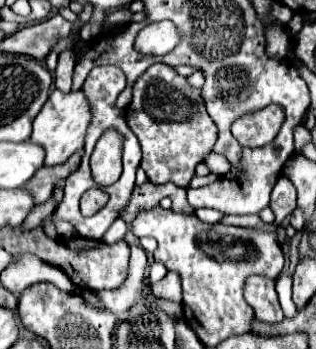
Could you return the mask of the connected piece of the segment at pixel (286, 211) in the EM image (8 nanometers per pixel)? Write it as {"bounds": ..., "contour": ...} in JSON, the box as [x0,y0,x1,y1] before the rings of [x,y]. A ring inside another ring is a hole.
{"bounds":[269,176,297,224],"contour":[[[281,176],[271,192],[271,204],[269,204],[269,208],[275,214],[275,224],[281,224],[295,210],[297,206],[295,200],[297,200],[295,186],[287,176]]]}

